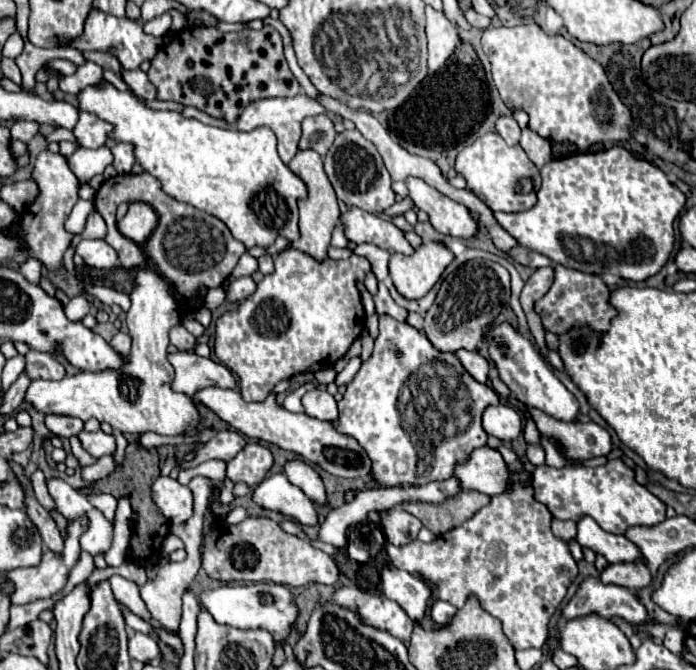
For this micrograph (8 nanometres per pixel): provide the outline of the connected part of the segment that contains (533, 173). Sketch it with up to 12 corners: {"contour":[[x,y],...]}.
{"contour":[[485,133],[455,171],[491,211],[537,203],[539,169]]}

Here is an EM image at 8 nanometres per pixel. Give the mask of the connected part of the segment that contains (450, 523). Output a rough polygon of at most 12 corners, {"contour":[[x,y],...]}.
{"contour":[[461,491],[439,505],[403,503],[429,531],[443,535],[471,519],[489,495]]}

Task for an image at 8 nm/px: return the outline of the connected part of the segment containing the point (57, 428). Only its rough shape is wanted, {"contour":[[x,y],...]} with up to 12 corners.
{"contour":[[45,415],[45,425],[57,437],[83,429],[81,419]]}

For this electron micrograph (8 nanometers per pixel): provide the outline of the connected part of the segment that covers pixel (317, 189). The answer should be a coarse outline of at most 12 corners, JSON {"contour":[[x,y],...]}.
{"contour":[[297,151],[289,169],[307,185],[295,249],[325,259],[339,221],[323,157]]}

